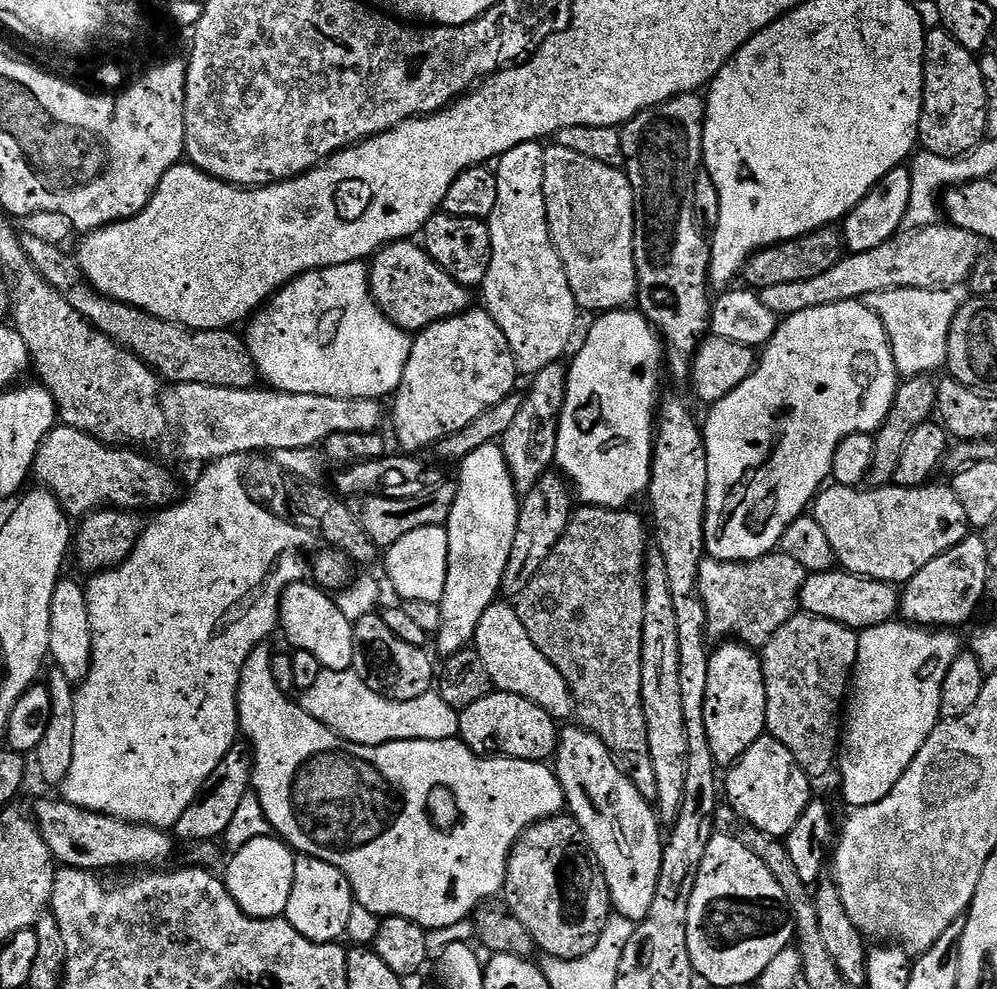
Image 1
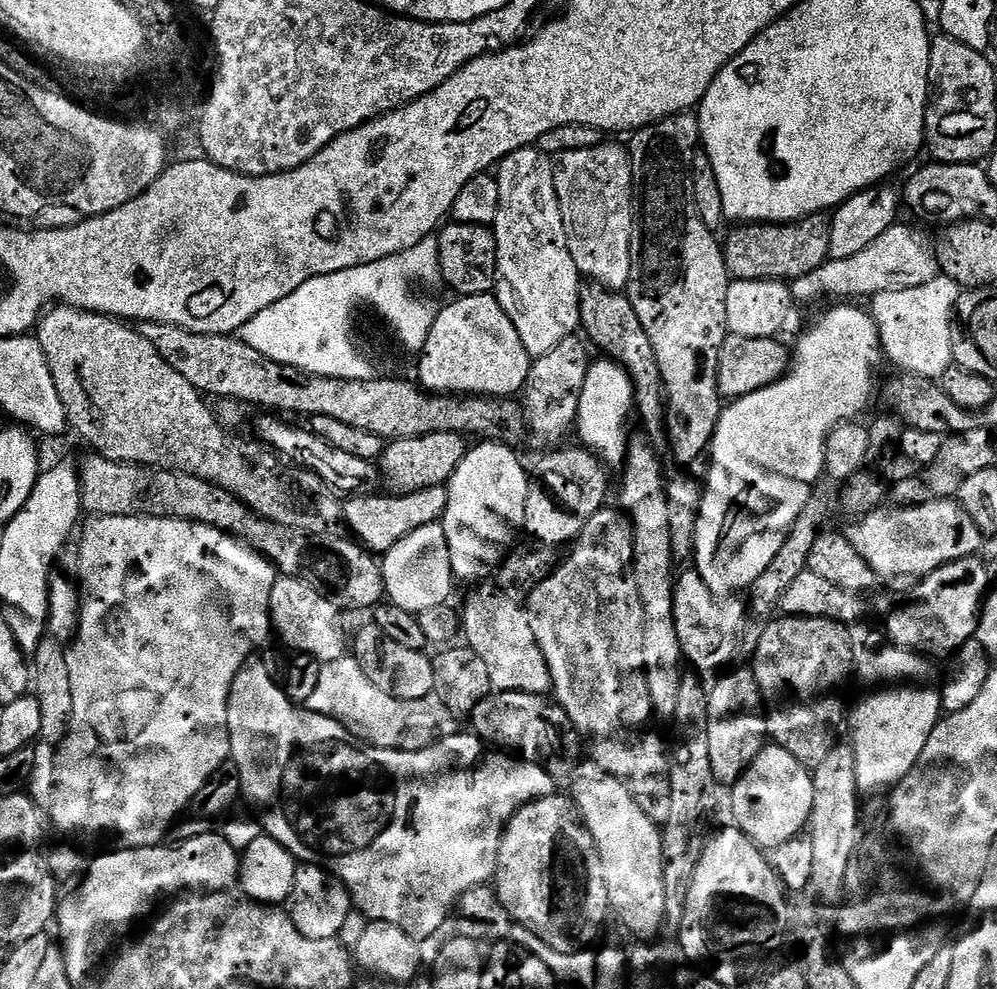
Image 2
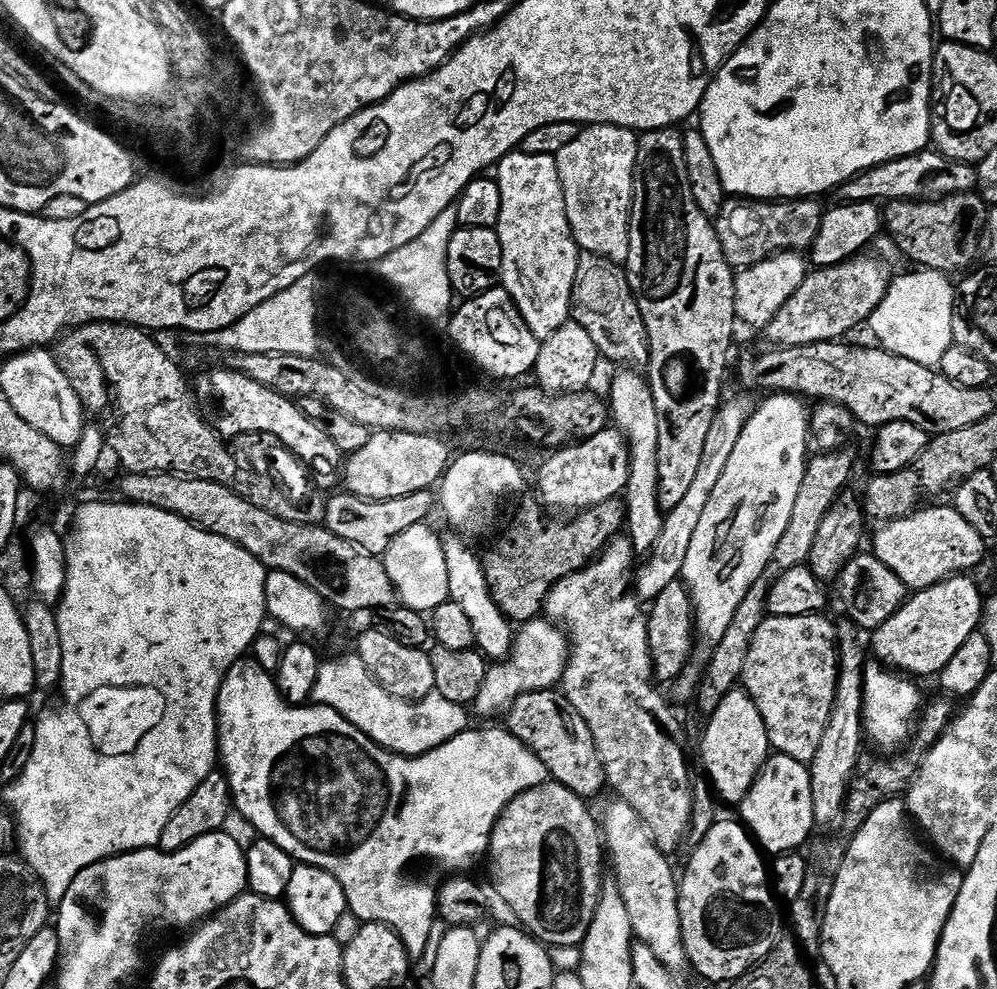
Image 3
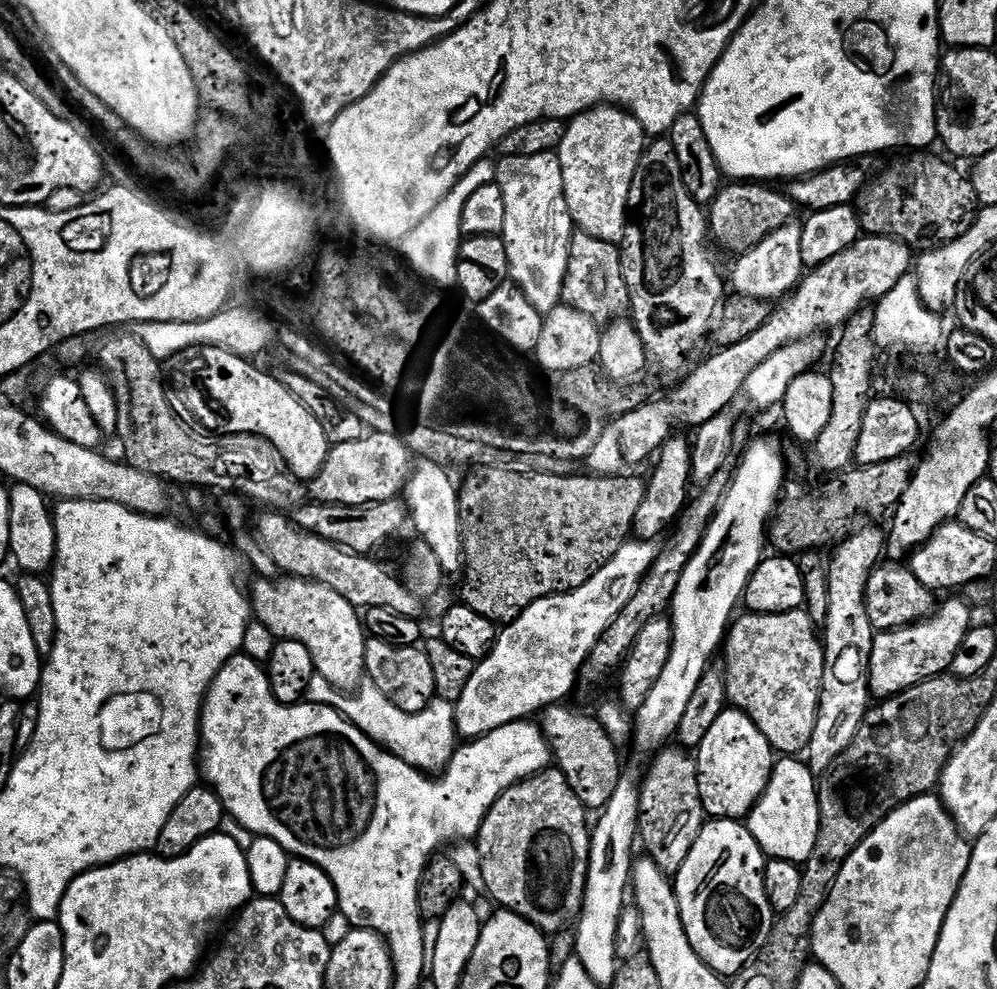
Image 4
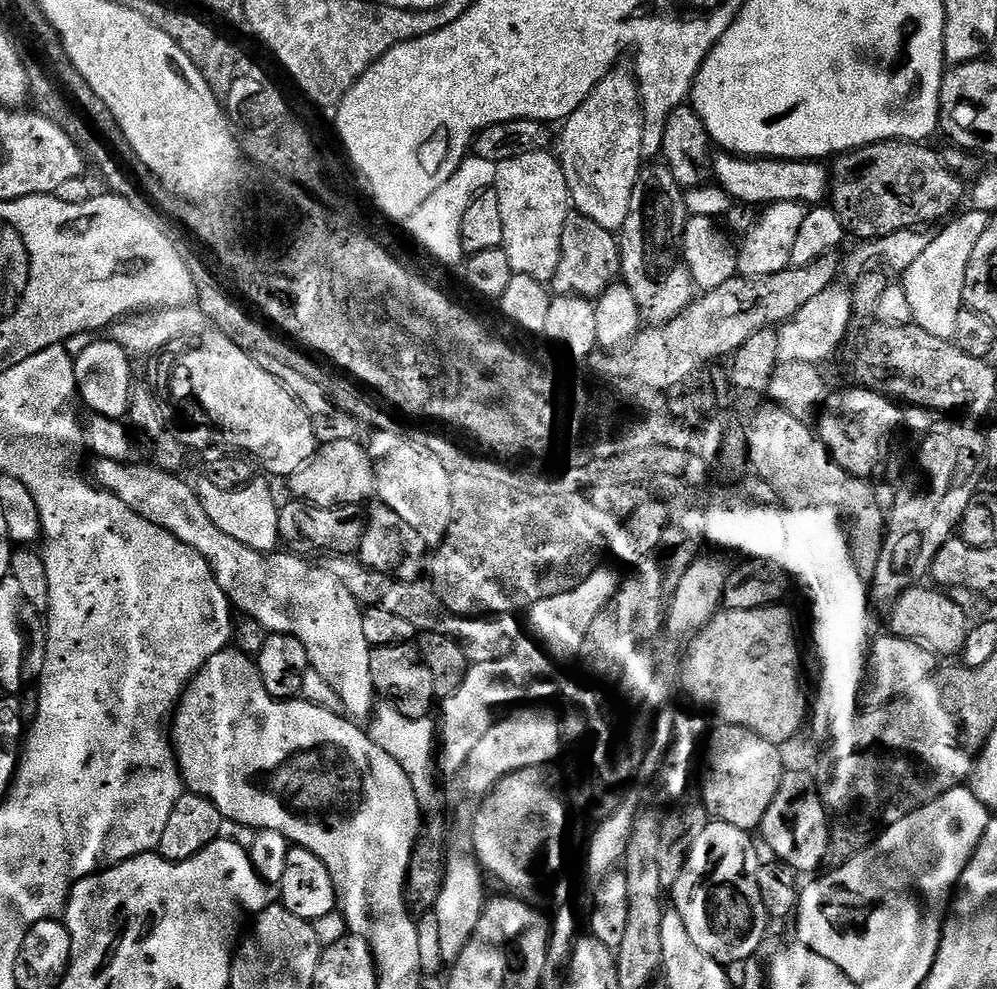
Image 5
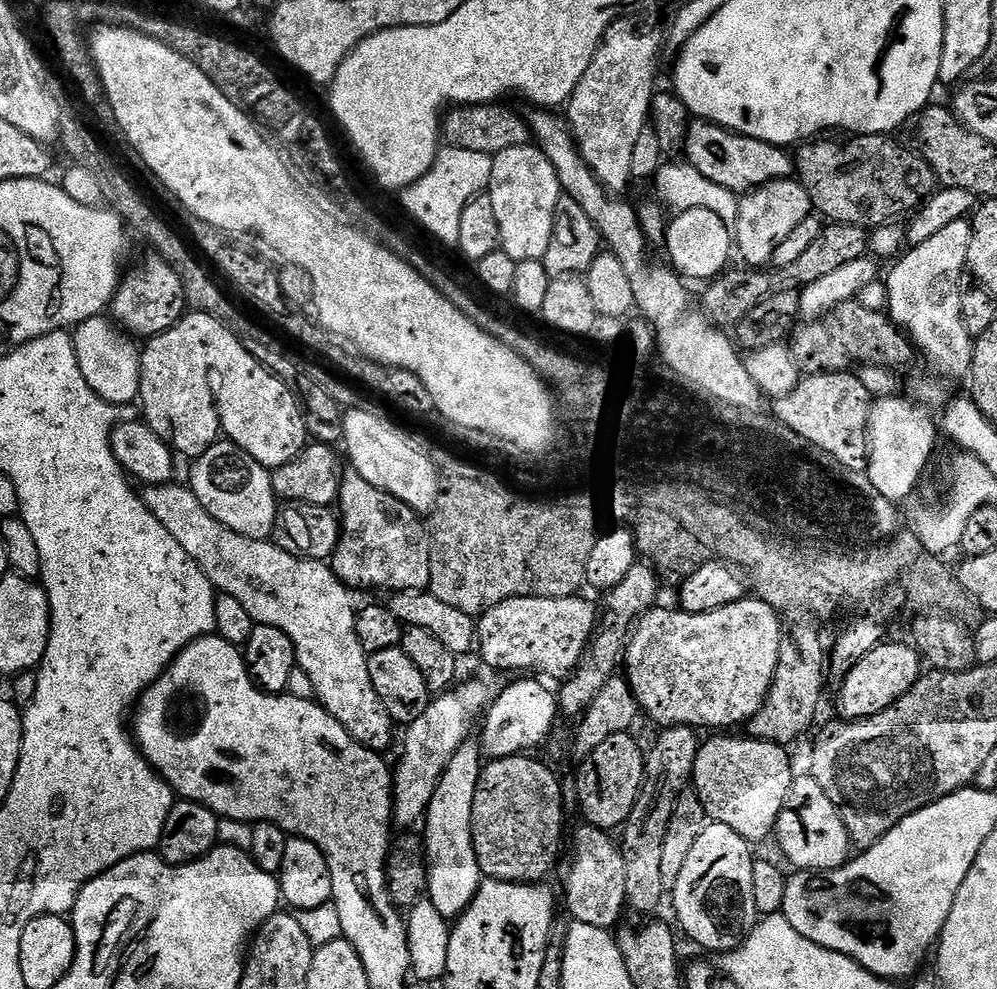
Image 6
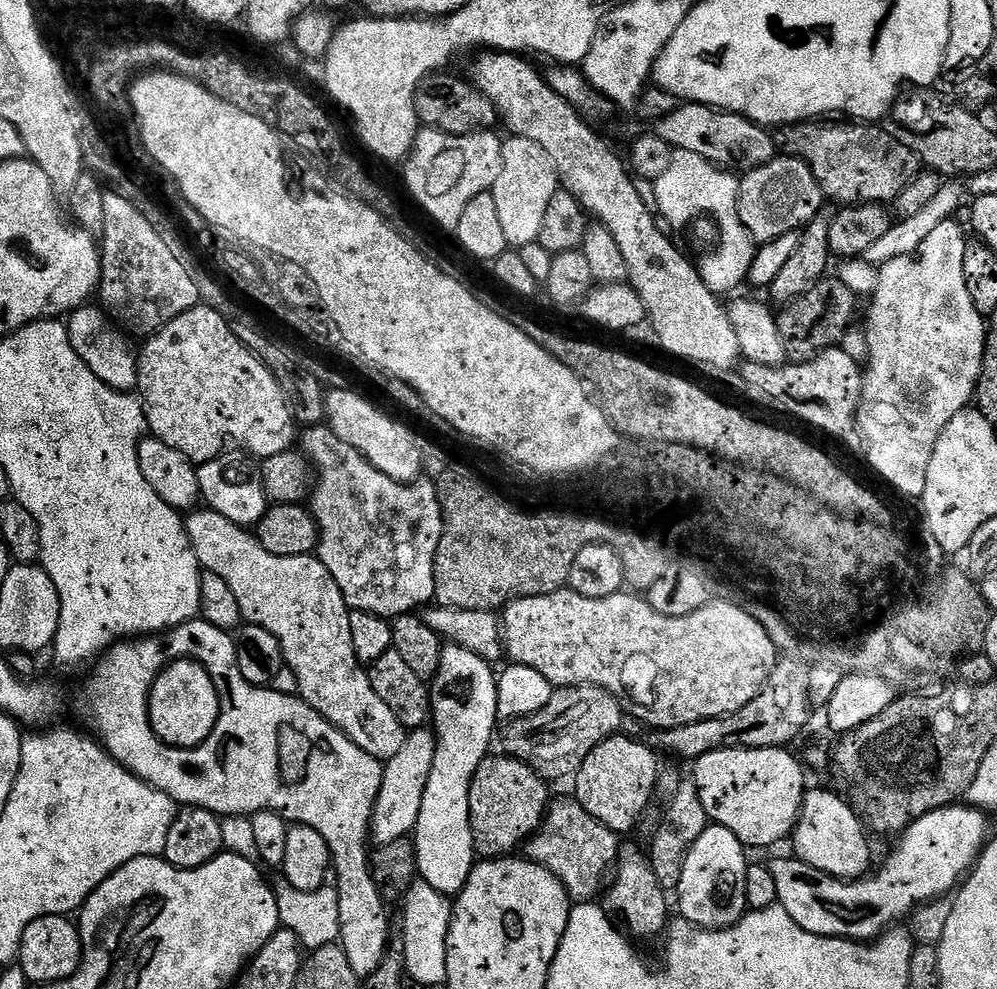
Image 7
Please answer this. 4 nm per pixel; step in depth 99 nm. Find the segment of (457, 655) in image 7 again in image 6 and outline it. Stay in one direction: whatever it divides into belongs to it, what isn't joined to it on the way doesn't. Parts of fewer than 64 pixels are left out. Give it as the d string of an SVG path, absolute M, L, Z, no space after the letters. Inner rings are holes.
M465 742L456 751L454 758L450 758L440 785L434 790L434 798L430 798L428 814L422 821L424 849L428 855L426 896L448 922L455 921L468 909L482 883L482 873L472 841L474 790L478 786L482 767L482 748L479 743L472 743Z

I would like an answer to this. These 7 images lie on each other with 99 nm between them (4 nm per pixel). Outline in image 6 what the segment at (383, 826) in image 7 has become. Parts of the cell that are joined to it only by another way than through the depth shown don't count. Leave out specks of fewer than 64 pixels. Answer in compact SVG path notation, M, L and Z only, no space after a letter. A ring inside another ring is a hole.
M472 680L466 684L459 683L433 697L421 717L405 727L404 753L400 761L394 764L392 781L392 814L397 825L408 830L411 824L419 825L428 814L430 798L434 798L434 790L440 785L450 758L469 739L469 732L474 720L487 709L494 698L494 688L480 680Z

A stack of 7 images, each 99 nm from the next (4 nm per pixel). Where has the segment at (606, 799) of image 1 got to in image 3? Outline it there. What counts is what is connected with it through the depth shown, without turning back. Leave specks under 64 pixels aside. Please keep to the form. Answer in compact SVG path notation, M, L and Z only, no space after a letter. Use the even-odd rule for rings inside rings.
M613 799L613 804L602 816L602 839L610 853L610 868L616 871L614 881L620 887L622 899L626 902L626 908L630 912L632 923L632 935L639 943L650 946L658 957L658 962L666 966L671 972L683 973L683 968L689 967L688 955L682 942L682 926L680 925L680 890L678 887L677 873L672 873L672 864L665 853L658 850L658 846L652 841L652 835L648 833L648 827L642 822L642 818L625 800Z

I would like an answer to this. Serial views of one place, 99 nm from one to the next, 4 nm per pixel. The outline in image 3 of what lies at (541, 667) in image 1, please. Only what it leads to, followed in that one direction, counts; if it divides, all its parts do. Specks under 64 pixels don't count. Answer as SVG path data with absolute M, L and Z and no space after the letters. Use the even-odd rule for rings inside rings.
M455 534L443 537L446 556L447 577L449 578L449 596L451 603L462 606L466 618L470 618L470 626L474 629L475 647L483 652L492 662L505 659L512 650L514 639L514 624L495 602L492 601L490 586L486 582L484 566L479 555L468 552L463 539Z

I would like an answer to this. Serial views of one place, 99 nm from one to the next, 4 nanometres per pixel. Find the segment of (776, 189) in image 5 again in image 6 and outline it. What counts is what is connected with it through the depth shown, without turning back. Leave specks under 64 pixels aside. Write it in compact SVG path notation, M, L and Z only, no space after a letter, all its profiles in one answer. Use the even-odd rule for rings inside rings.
M693 119L688 128L683 155L700 174L706 174L706 178L712 182L718 182L737 194L753 192L766 182L787 180L794 172L794 156L787 147L731 132L713 120Z

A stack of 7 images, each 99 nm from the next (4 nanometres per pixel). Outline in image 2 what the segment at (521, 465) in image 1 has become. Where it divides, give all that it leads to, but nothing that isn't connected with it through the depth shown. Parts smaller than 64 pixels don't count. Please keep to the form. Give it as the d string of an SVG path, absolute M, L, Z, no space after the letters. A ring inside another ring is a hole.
M575 335L567 336L558 342L558 346L554 346L554 350L550 350L550 354L542 354L532 361L532 369L522 393L522 407L530 440L532 436L536 444L558 441L576 423L578 402L582 398L582 386L586 382L590 363L589 345L583 339L576 339Z

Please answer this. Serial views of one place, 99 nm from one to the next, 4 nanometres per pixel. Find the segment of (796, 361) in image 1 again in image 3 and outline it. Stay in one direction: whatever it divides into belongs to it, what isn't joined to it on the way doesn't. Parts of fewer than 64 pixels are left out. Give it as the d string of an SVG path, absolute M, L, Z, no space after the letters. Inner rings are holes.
M772 394L764 399L768 400L760 400L745 422L687 551L682 579L692 599L698 643L684 673L674 681L680 700L691 701L695 697L712 650L722 642L722 634L726 634L730 622L734 622L734 614L742 598L746 598L746 590L758 582L772 561L774 546L778 546L778 538L782 538L790 522L798 486L802 486L810 459L809 405L804 405L807 403L795 394Z

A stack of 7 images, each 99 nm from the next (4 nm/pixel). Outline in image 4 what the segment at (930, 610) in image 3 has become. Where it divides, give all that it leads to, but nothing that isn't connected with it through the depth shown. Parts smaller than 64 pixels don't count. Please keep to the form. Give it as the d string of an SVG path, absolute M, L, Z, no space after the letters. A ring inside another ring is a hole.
M957 598L944 605L941 603L925 620L873 635L868 667L871 695L876 698L896 696L924 680L945 675L951 669L954 654L958 654L958 646L962 646L962 638L966 638L969 628L973 627L972 615L973 609L967 601Z

